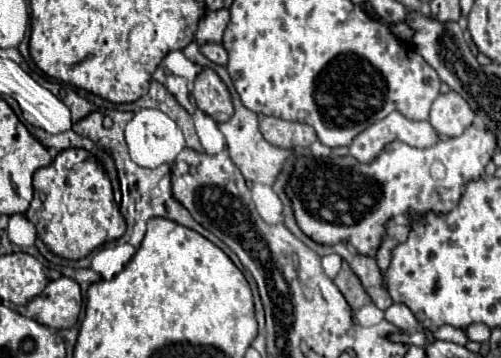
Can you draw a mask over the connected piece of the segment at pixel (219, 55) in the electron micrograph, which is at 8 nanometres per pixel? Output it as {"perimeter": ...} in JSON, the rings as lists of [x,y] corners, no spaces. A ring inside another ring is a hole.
{"perimeter":[[[207,42],[207,44],[201,44],[199,46],[201,52],[215,64],[227,64],[227,52],[223,48],[223,44],[217,44],[217,42]]]}

